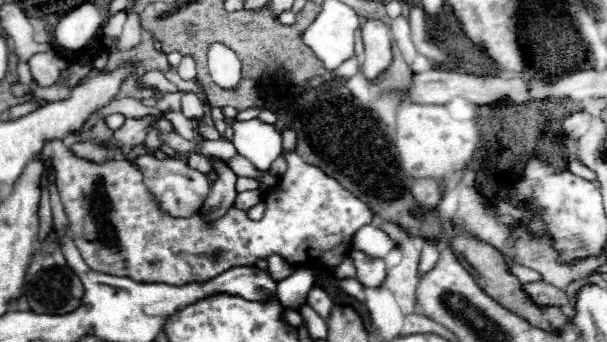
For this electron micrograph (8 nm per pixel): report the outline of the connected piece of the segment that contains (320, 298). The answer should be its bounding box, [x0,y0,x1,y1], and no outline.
[308,286,334,318]

